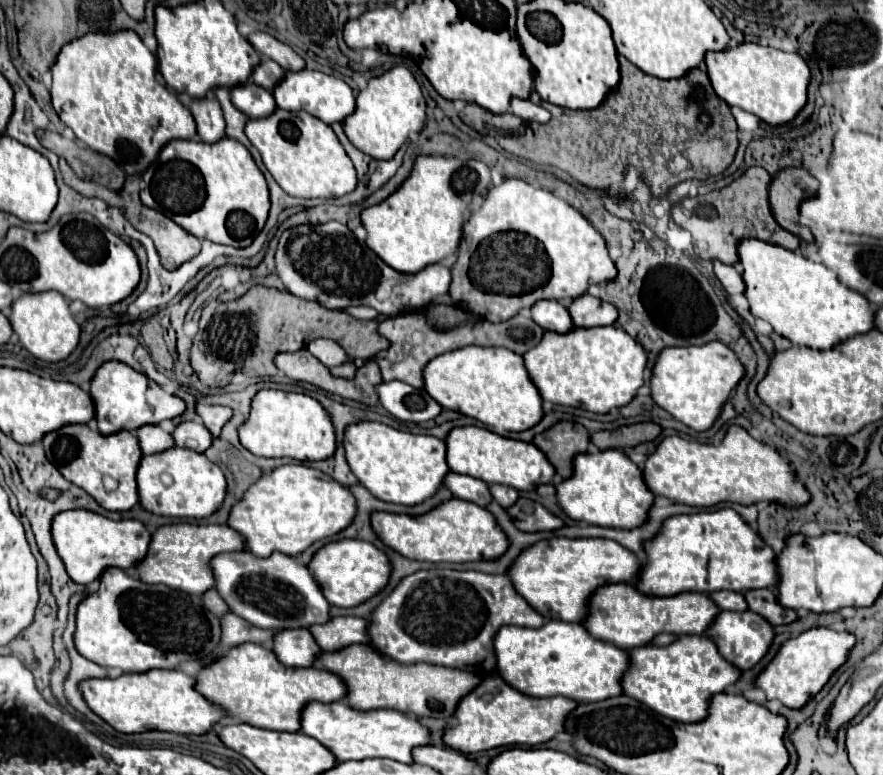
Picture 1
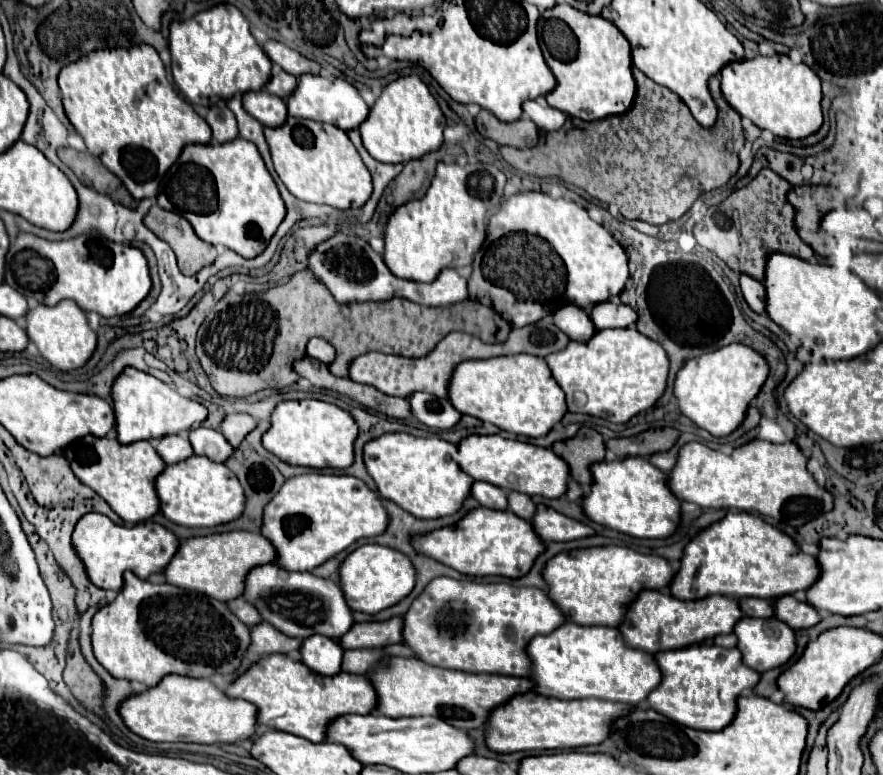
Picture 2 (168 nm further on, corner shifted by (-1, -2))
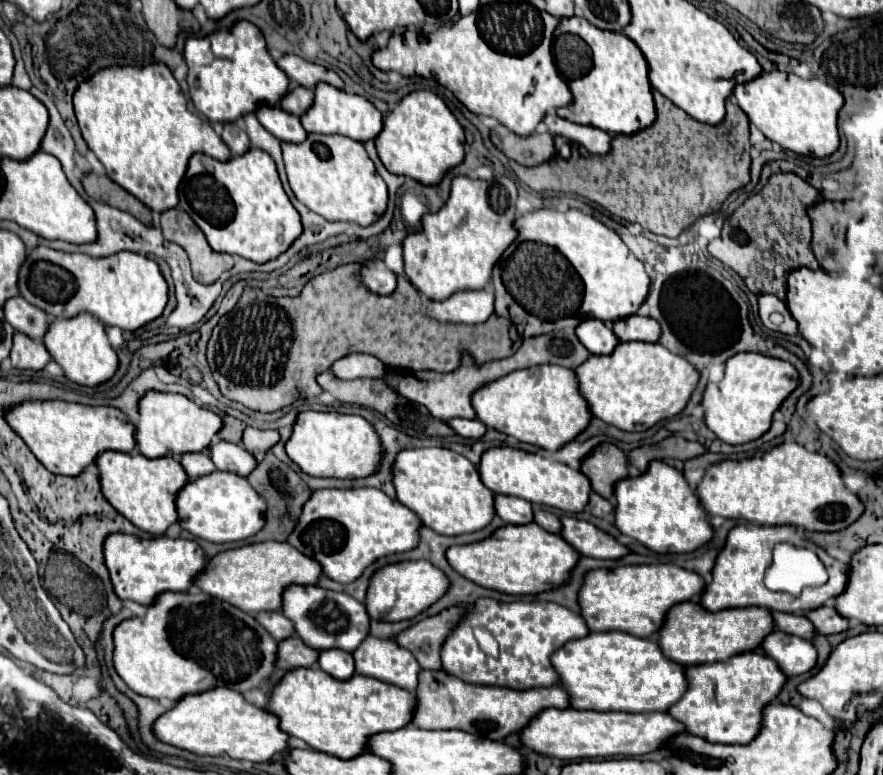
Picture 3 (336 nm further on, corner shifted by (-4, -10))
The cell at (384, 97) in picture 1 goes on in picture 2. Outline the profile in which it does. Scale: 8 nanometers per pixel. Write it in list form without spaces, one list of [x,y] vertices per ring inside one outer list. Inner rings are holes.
[[[417,75],[399,77],[383,87],[381,95],[375,99],[375,105],[369,109],[367,119],[359,125],[365,149],[381,163],[405,163],[439,149],[443,143],[443,129],[445,117],[435,97]]]

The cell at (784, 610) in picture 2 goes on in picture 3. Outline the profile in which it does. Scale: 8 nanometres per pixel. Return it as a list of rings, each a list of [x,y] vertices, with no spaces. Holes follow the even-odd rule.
[[[828,601],[824,607],[806,613],[806,617],[816,625],[818,633],[822,635],[842,633],[848,629],[848,619],[842,619],[842,615],[834,611],[834,601]]]

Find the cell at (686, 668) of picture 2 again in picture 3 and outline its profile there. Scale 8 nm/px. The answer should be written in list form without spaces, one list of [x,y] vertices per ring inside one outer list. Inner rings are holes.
[[[760,651],[734,655],[726,661],[692,665],[686,669],[686,677],[688,691],[668,713],[684,723],[692,735],[724,745],[746,745],[758,737],[766,703],[772,703],[780,695],[788,679],[778,663]]]

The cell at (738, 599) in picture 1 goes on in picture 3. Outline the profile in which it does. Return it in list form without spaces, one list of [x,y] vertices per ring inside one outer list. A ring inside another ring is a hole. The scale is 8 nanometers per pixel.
[[[772,613],[776,629],[788,633],[788,635],[798,635],[804,639],[814,639],[818,635],[816,627],[810,623],[806,615],[794,615],[794,613]]]

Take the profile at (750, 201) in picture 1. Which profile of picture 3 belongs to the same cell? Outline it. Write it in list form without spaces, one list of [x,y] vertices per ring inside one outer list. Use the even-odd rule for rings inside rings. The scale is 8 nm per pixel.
[[[794,173],[772,175],[762,191],[746,199],[724,223],[722,235],[708,245],[712,257],[730,265],[752,293],[772,293],[786,299],[786,275],[794,269],[808,267],[818,271],[820,265],[810,249],[808,207],[822,201],[818,189]]]

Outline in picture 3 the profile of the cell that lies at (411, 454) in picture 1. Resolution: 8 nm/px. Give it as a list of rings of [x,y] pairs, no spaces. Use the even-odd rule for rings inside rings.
[[[404,449],[398,453],[392,471],[398,501],[412,511],[418,511],[422,523],[440,535],[464,535],[480,531],[496,515],[496,493],[492,493],[480,481],[476,465],[450,449]]]

